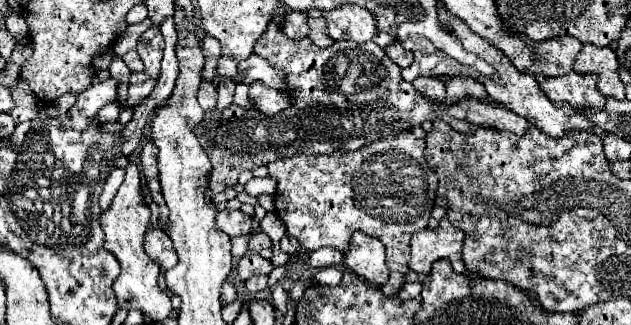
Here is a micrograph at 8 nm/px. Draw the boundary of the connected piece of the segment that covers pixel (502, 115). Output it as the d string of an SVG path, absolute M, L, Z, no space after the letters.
M272 21L266 33L256 41L254 53L286 73L286 85L292 93L292 109L286 109L276 117L262 115L260 111L244 111L238 105L230 105L224 111L214 109L204 113L196 137L212 161L212 193L236 185L242 171L270 165L280 157L296 153L334 153L336 149L354 151L366 141L392 137L398 131L408 131L410 127L418 127L436 117L464 133L472 133L476 125L488 125L516 135L528 131L528 121L522 115L478 99L468 99L466 107L464 101L458 101L450 109L432 113L434 103L420 97L412 83L402 81L402 69L376 43L336 41L332 47L320 49L312 45L308 37L304 41L290 41L280 31L280 25Z

